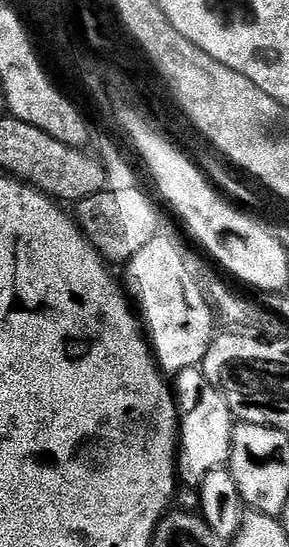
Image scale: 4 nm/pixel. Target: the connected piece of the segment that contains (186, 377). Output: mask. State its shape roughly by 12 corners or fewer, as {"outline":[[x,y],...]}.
{"outline":[[195,366],[175,375],[178,478],[199,488],[232,455],[232,409]]}

